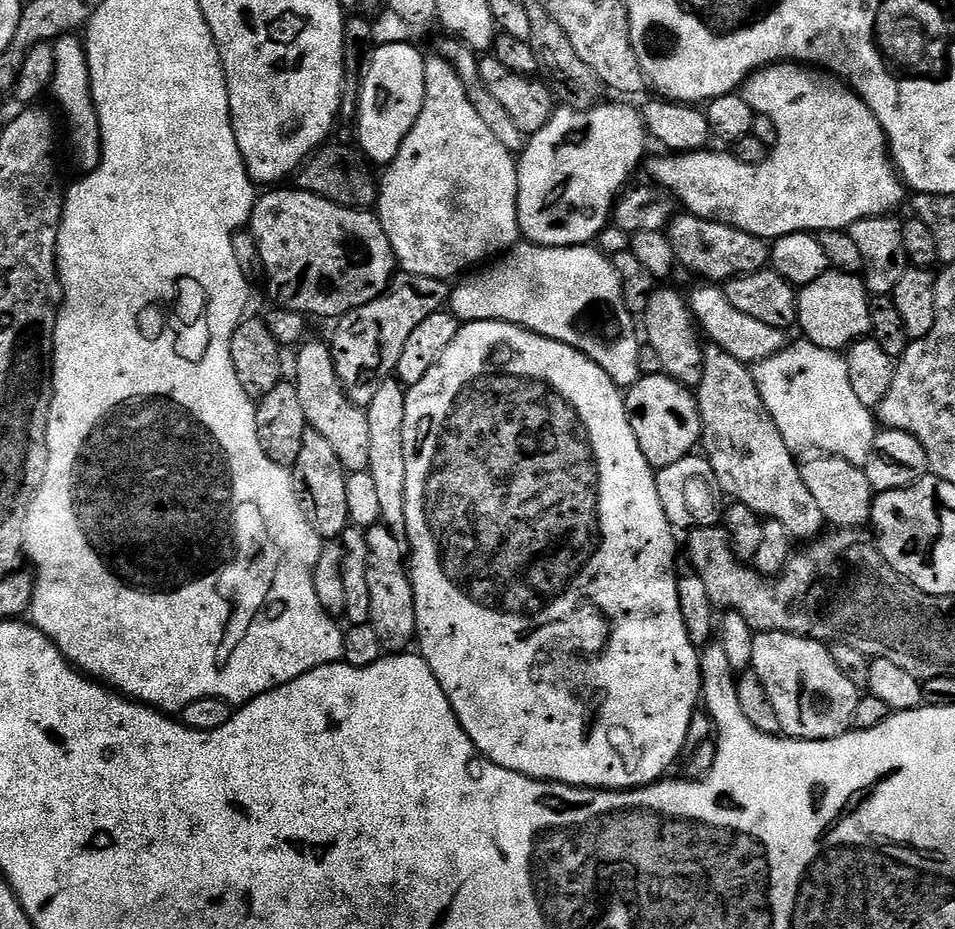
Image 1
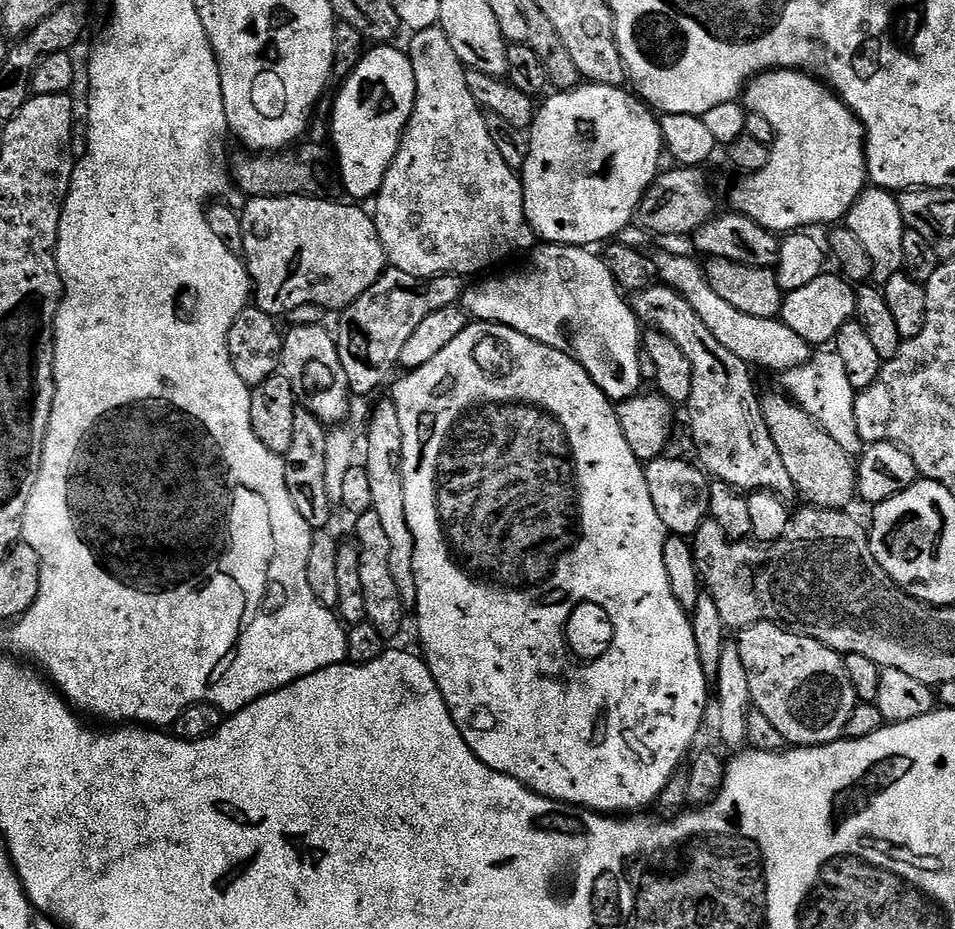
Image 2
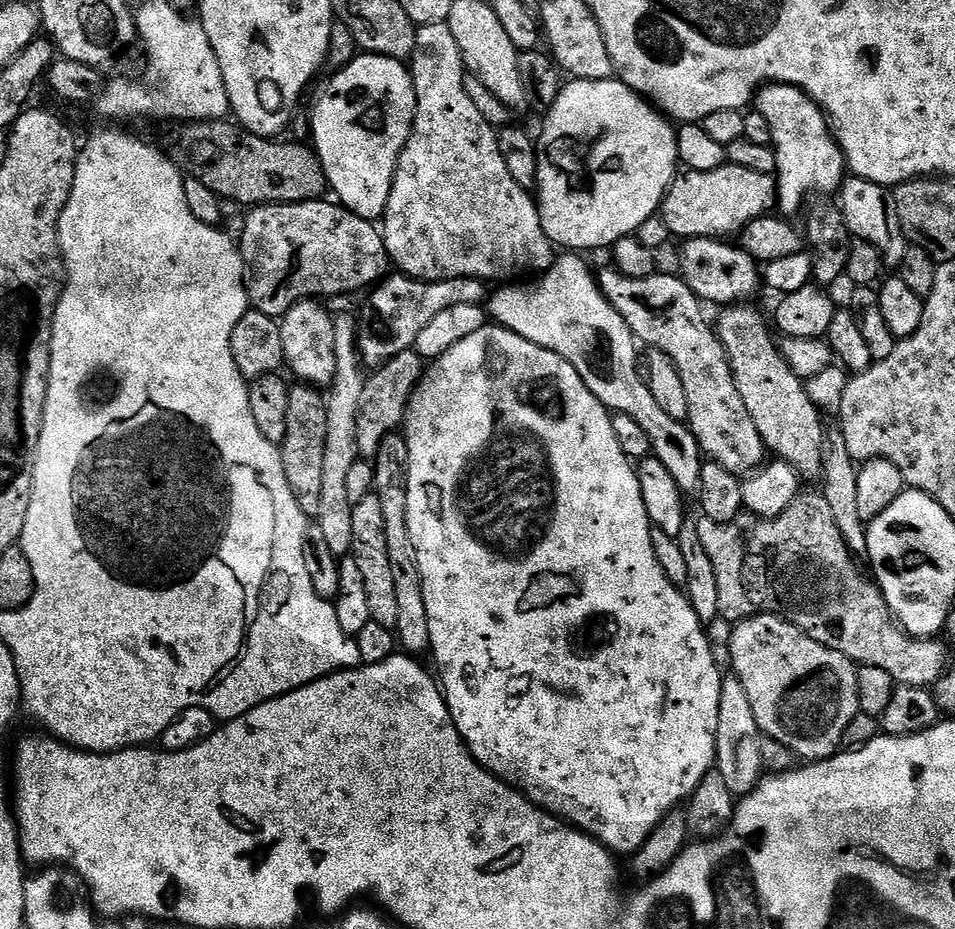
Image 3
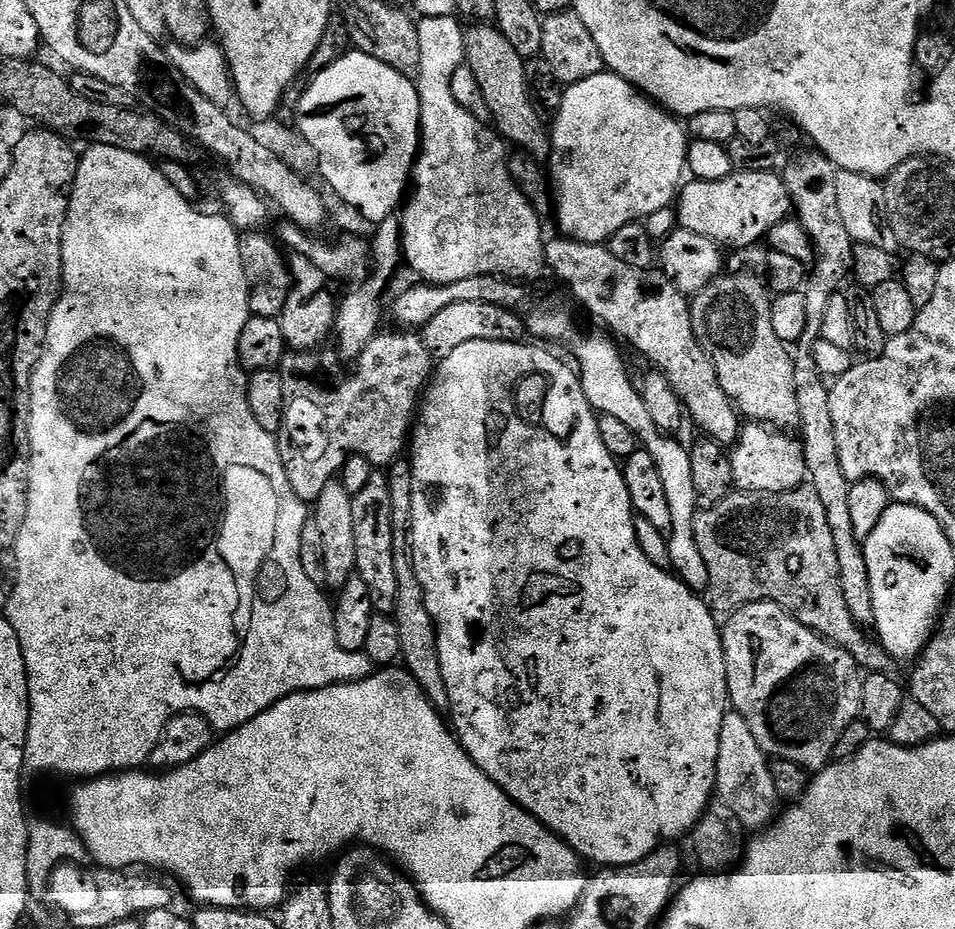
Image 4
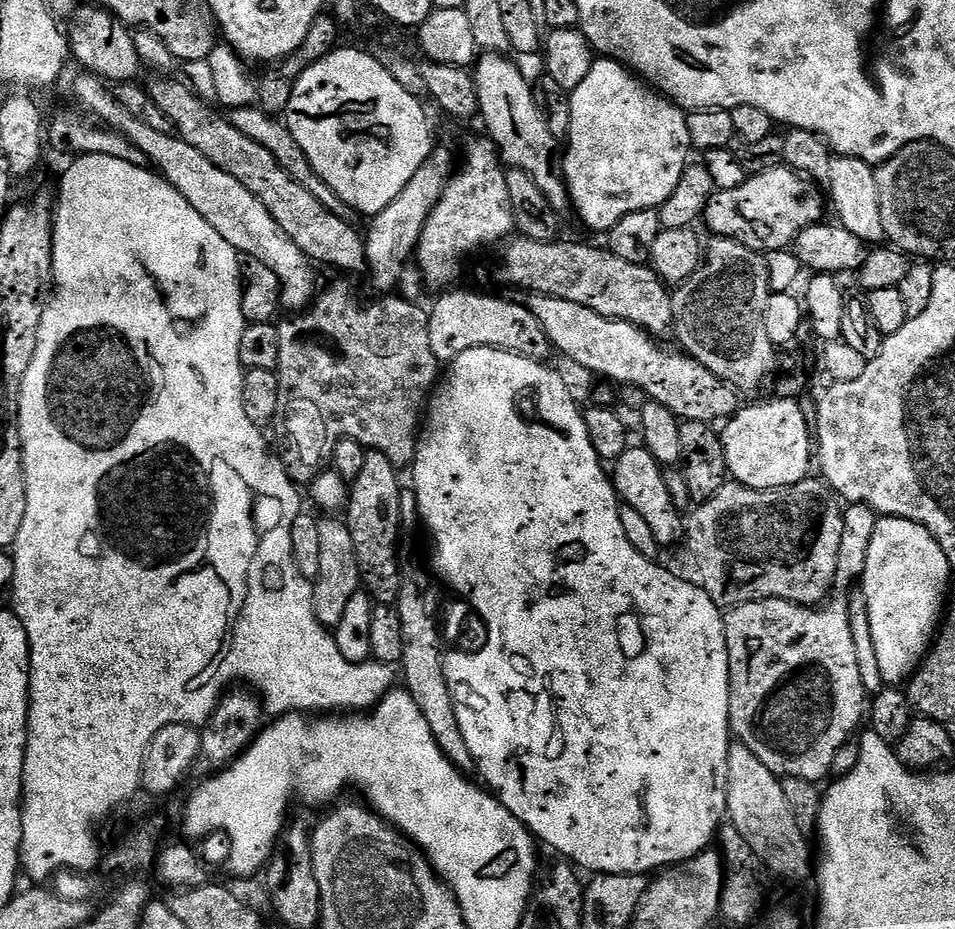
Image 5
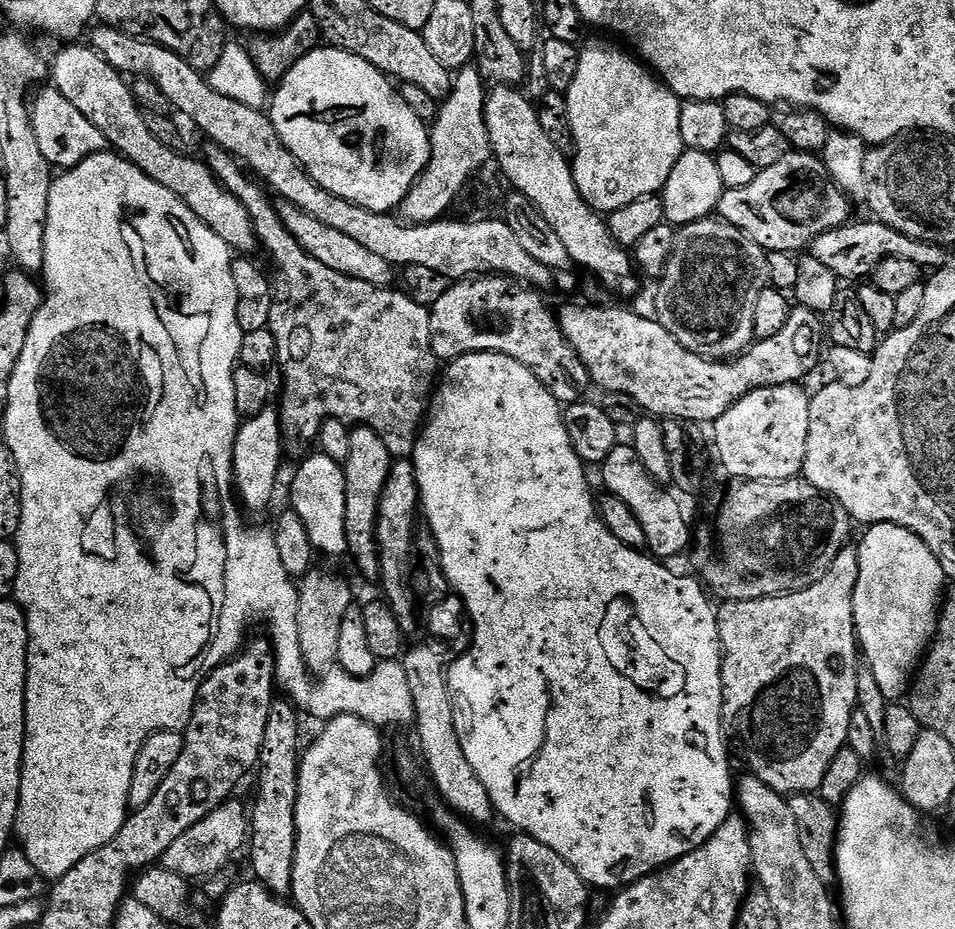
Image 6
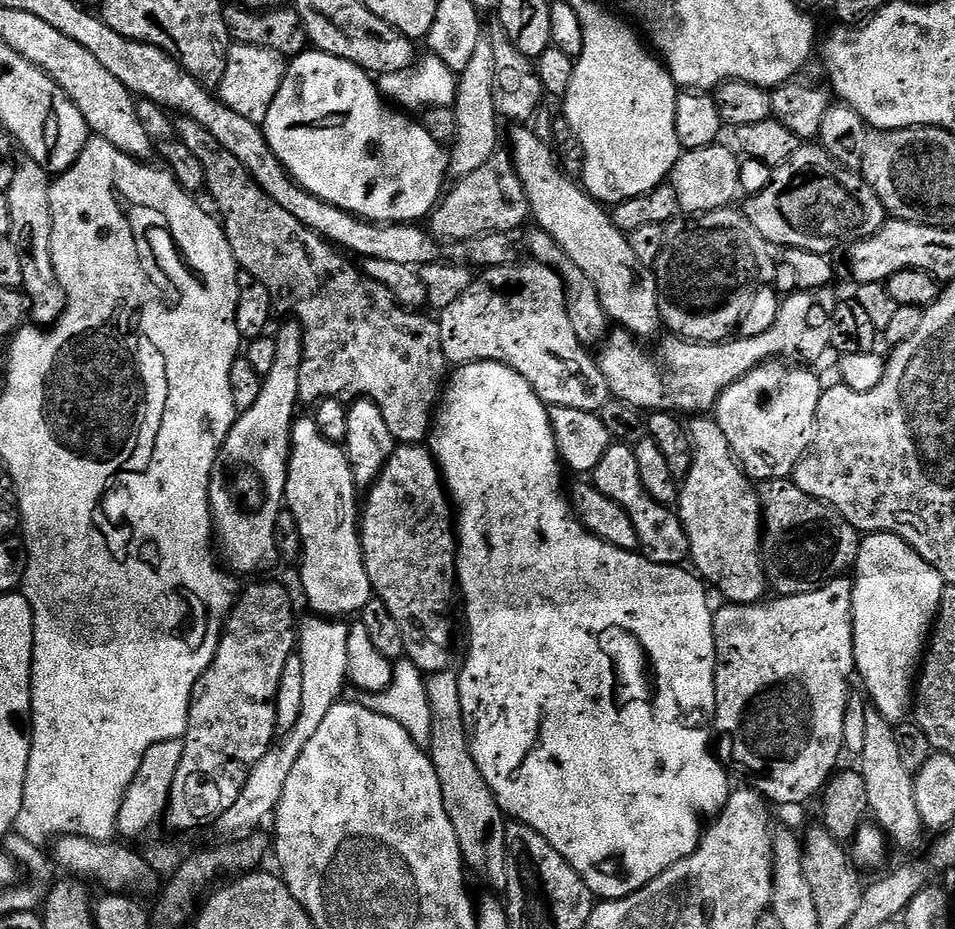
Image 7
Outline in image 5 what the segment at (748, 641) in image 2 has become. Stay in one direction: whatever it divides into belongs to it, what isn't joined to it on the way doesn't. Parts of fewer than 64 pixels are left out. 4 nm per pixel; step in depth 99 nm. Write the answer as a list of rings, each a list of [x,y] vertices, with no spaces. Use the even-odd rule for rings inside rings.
[[[829,595],[822,606],[809,606],[806,604],[795,604],[785,600],[755,600],[749,604],[740,604],[731,609],[724,617],[724,629],[726,630],[726,646],[730,654],[730,718],[728,727],[731,735],[741,744],[745,744],[762,762],[762,766],[769,768],[775,776],[790,778],[802,778],[813,782],[831,773],[834,753],[838,746],[853,739],[856,727],[860,720],[866,716],[866,693],[862,686],[862,674],[858,674],[858,658],[854,655],[854,634],[850,634],[850,614],[848,613],[848,596]]]

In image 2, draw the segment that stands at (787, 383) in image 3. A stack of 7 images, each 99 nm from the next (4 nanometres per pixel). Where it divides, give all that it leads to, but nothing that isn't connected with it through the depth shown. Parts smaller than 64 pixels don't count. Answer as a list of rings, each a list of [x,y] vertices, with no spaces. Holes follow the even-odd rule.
[[[787,395],[764,396],[760,401],[760,409],[766,418],[766,426],[770,430],[770,438],[774,438],[774,446],[778,446],[778,454],[782,454],[782,463],[790,474],[790,482],[794,482],[797,493],[805,496],[807,503],[814,508],[847,509],[848,503],[857,499],[856,464],[853,457],[822,426],[816,423],[806,410],[802,410]]]

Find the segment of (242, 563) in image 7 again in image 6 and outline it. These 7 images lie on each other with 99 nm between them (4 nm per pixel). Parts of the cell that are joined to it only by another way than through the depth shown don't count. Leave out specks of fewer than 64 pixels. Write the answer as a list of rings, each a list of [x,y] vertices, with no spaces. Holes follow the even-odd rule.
[[[269,410],[257,416],[247,417],[236,434],[236,446],[232,455],[232,475],[234,488],[244,499],[243,507],[252,512],[260,512],[272,500],[276,492],[276,479],[280,476],[280,459],[285,459],[286,445],[280,435],[280,417]]]

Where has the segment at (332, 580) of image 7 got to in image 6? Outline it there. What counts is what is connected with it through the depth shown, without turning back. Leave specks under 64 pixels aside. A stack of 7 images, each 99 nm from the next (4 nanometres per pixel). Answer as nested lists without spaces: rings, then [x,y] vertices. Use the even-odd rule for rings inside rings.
[[[308,454],[299,461],[300,469],[292,480],[291,507],[301,516],[309,531],[310,542],[317,553],[328,556],[344,556],[346,542],[346,478],[344,469],[334,458],[323,454]]]

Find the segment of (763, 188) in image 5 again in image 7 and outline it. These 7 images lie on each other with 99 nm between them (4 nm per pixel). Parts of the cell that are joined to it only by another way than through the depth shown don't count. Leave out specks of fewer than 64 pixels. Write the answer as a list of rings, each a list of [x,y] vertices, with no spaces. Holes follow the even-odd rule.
[[[802,146],[786,163],[772,173],[772,180],[761,192],[749,195],[742,205],[744,217],[762,234],[769,245],[781,244],[781,249],[801,248],[821,254],[832,254],[839,244],[864,240],[874,235],[883,225],[886,213],[878,194],[864,181],[859,171],[843,168],[832,155],[819,146]]]

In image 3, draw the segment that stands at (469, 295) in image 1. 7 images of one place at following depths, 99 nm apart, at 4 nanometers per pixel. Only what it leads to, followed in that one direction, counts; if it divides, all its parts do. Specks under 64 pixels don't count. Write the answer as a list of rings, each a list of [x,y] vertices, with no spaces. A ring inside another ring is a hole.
[[[576,254],[560,255],[537,279],[540,280],[537,284],[517,283],[515,286],[497,287],[500,289],[493,296],[491,293],[487,301],[487,315],[491,319],[493,316],[499,327],[509,328],[514,334],[570,362],[574,370],[578,370],[582,382],[586,382],[590,394],[594,394],[609,413],[629,416],[638,422],[638,426],[642,426],[646,438],[650,438],[651,455],[656,456],[666,470],[670,470],[680,491],[685,494],[699,493],[705,463],[700,443],[685,421],[670,418],[670,414],[658,406],[654,394],[650,394],[641,369],[640,372],[636,369],[638,341],[618,310],[610,306],[587,262],[579,260]]]

